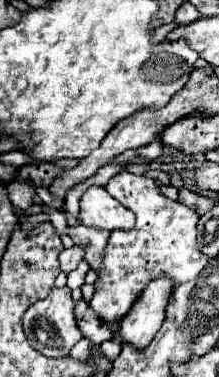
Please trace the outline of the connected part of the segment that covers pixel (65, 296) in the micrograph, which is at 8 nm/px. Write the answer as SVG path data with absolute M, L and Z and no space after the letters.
M54 288L48 298L32 304L24 314L24 332L28 336L28 344L48 358L64 358L70 354L70 348L82 340L82 332L78 328L74 316L74 300L70 288Z

